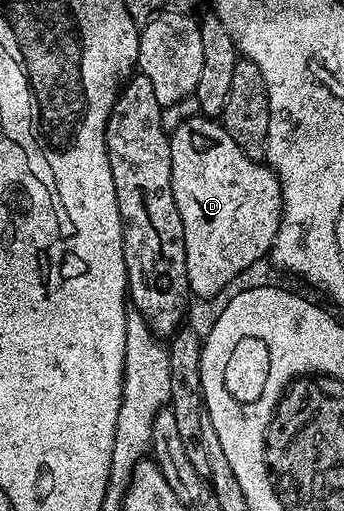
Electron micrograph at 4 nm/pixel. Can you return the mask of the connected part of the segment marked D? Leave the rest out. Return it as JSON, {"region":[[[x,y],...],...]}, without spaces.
{"region":[[[198,116],[187,119],[181,123],[179,128],[169,134],[169,147],[171,148],[171,192],[175,196],[175,208],[179,208],[179,220],[183,220],[183,244],[187,252],[187,280],[189,281],[189,292],[194,299],[213,298],[224,286],[229,286],[244,270],[249,270],[261,257],[268,255],[273,248],[273,241],[279,232],[281,223],[281,185],[277,179],[277,173],[272,170],[264,161],[247,157],[227,136],[224,126],[220,121],[209,116]]]}

